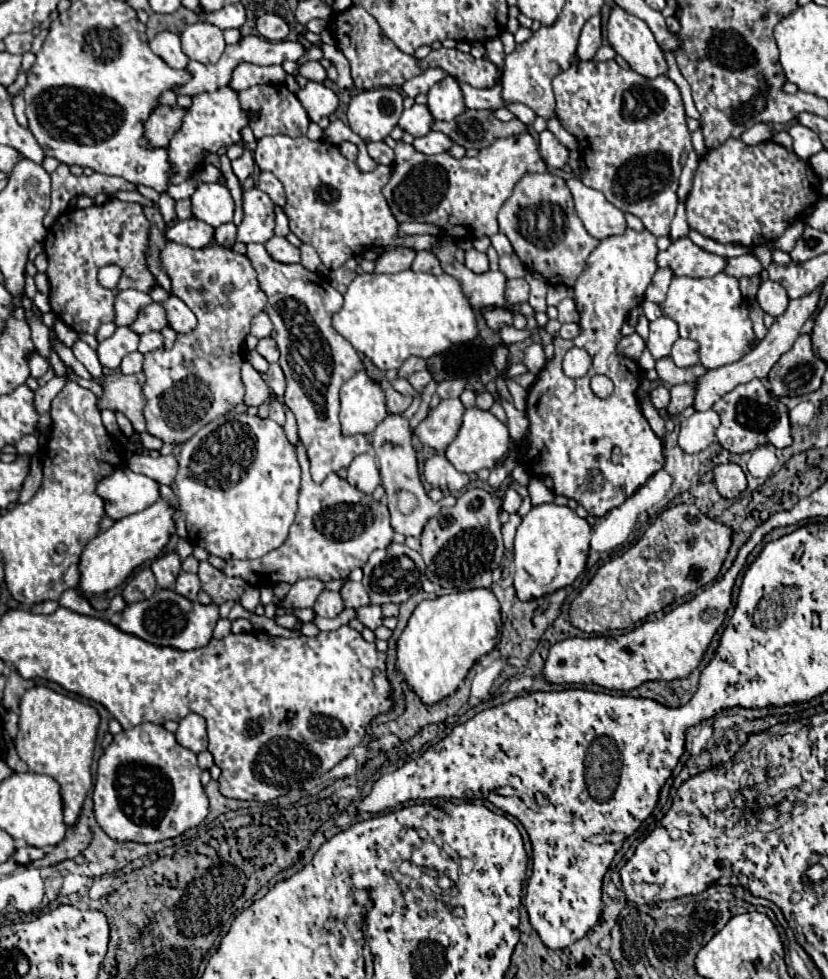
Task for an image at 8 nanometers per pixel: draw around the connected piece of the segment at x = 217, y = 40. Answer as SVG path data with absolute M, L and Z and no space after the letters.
M203 20L191 24L181 32L181 44L183 44L183 52L191 60L203 64L215 64L225 50L223 32L217 26L207 24Z

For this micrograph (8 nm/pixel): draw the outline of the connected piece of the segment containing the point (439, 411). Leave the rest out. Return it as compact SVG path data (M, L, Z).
M459 398L441 400L439 406L415 428L415 436L425 446L445 452L445 448L453 442L453 436L457 436L457 428L461 428L461 412L465 412L465 408Z

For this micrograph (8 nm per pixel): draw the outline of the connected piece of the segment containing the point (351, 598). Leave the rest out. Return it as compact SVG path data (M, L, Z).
M347 580L341 586L339 594L341 594L341 600L343 600L345 608L359 608L359 606L367 606L369 604L369 596L367 596L367 592L365 592L361 582Z

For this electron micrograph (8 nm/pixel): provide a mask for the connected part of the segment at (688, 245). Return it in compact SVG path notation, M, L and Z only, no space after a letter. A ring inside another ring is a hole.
M689 238L675 240L667 250L657 254L657 266L671 268L675 276L709 278L719 274L725 268L725 264L725 258L701 250Z

